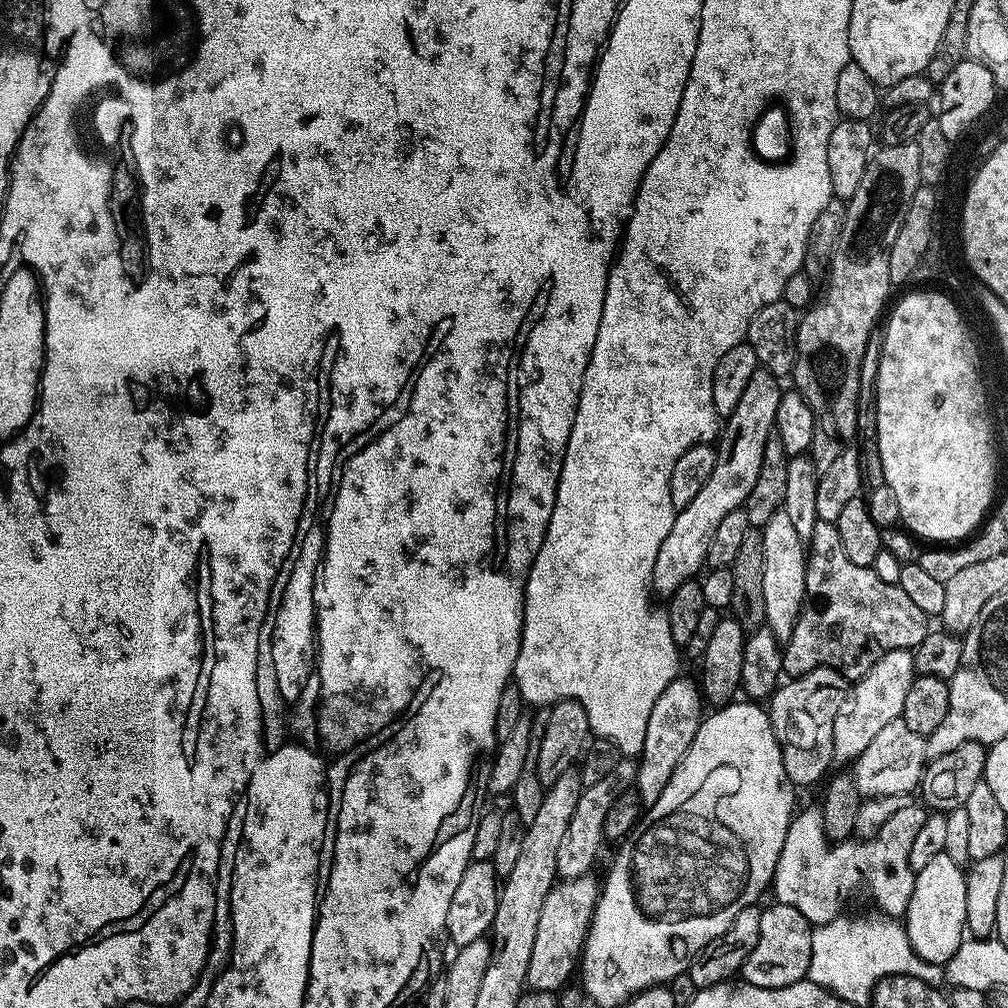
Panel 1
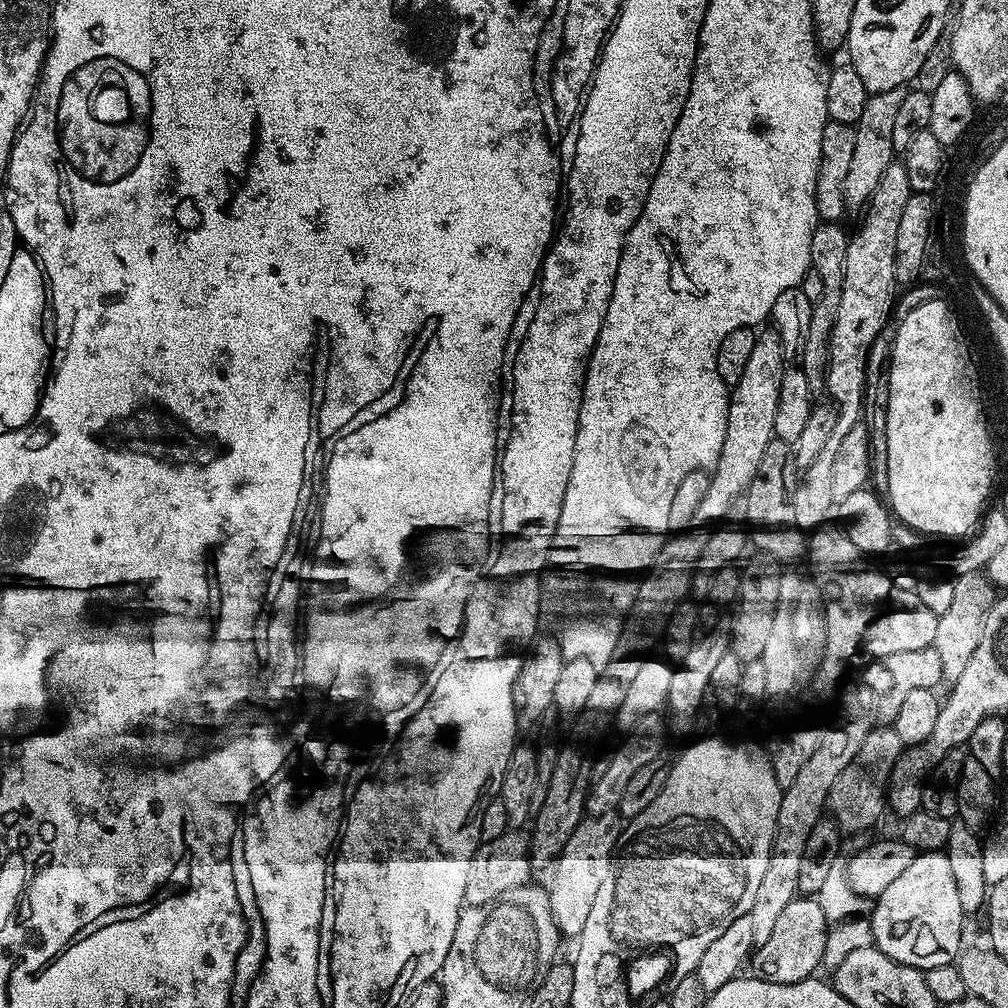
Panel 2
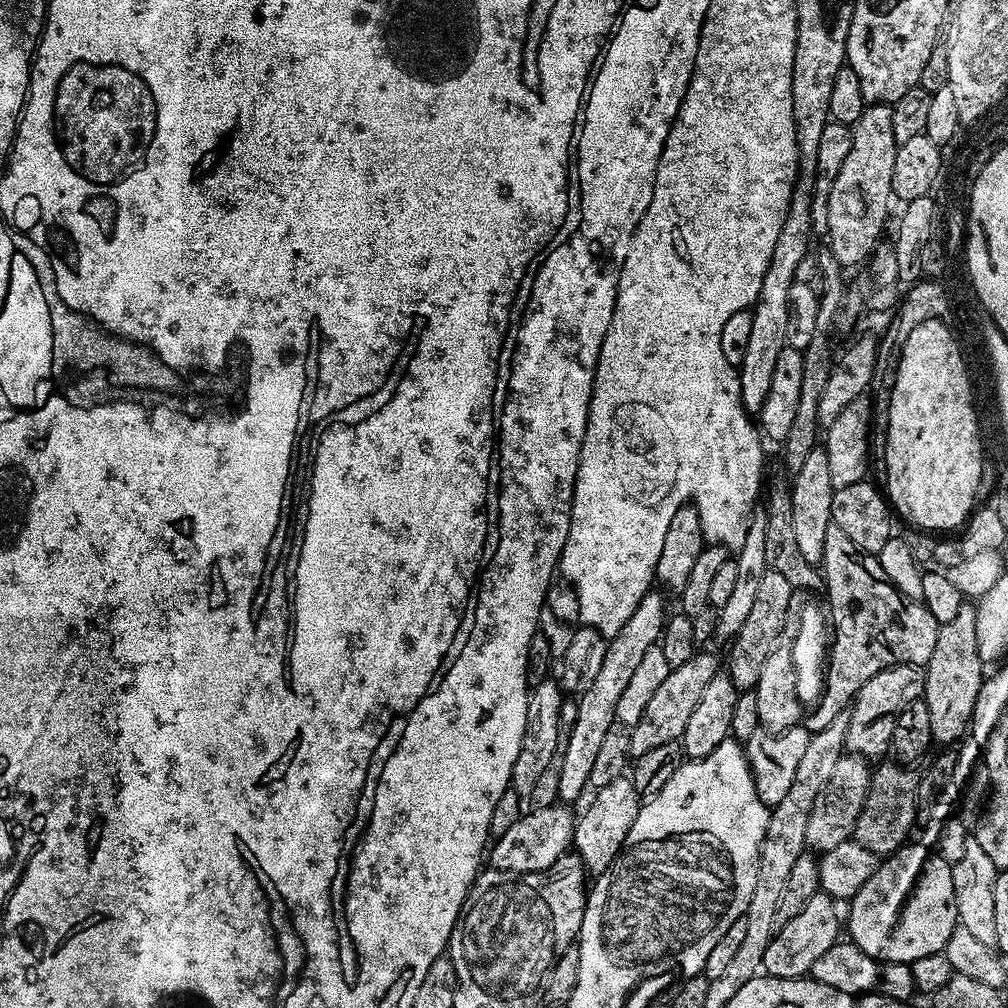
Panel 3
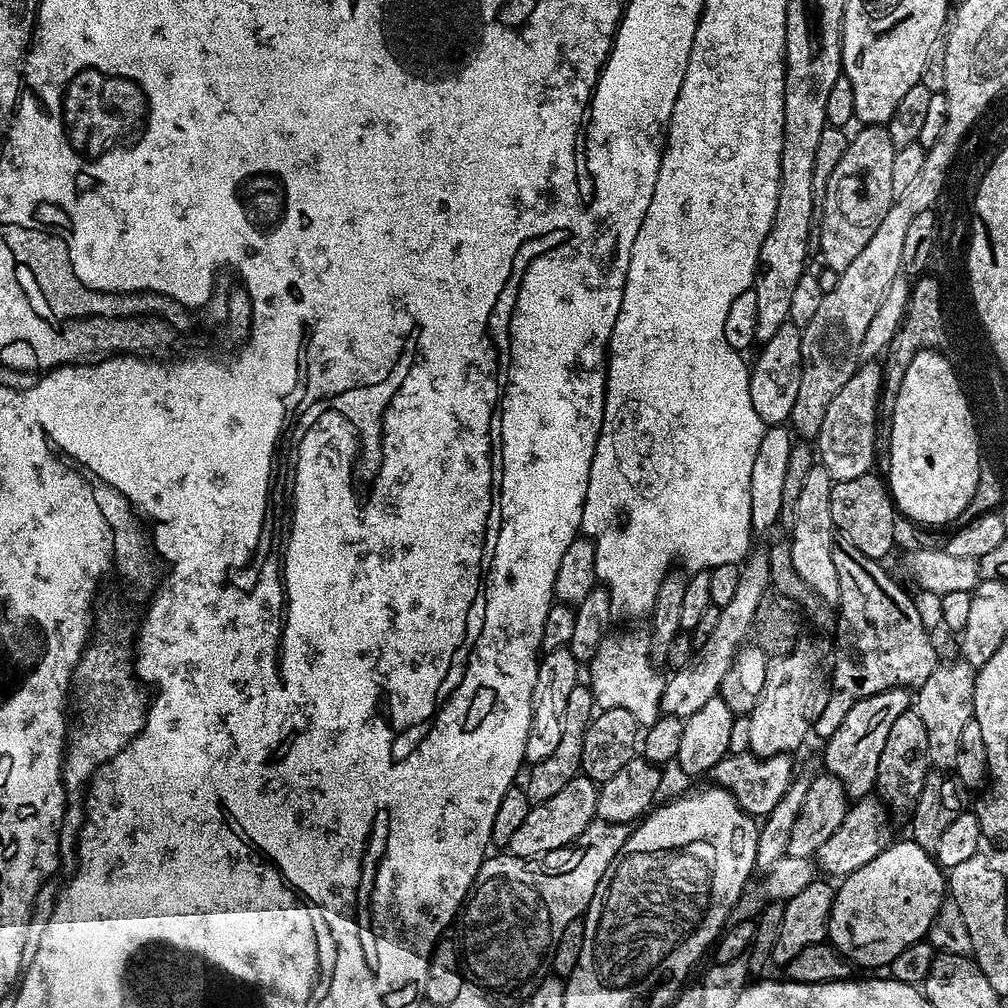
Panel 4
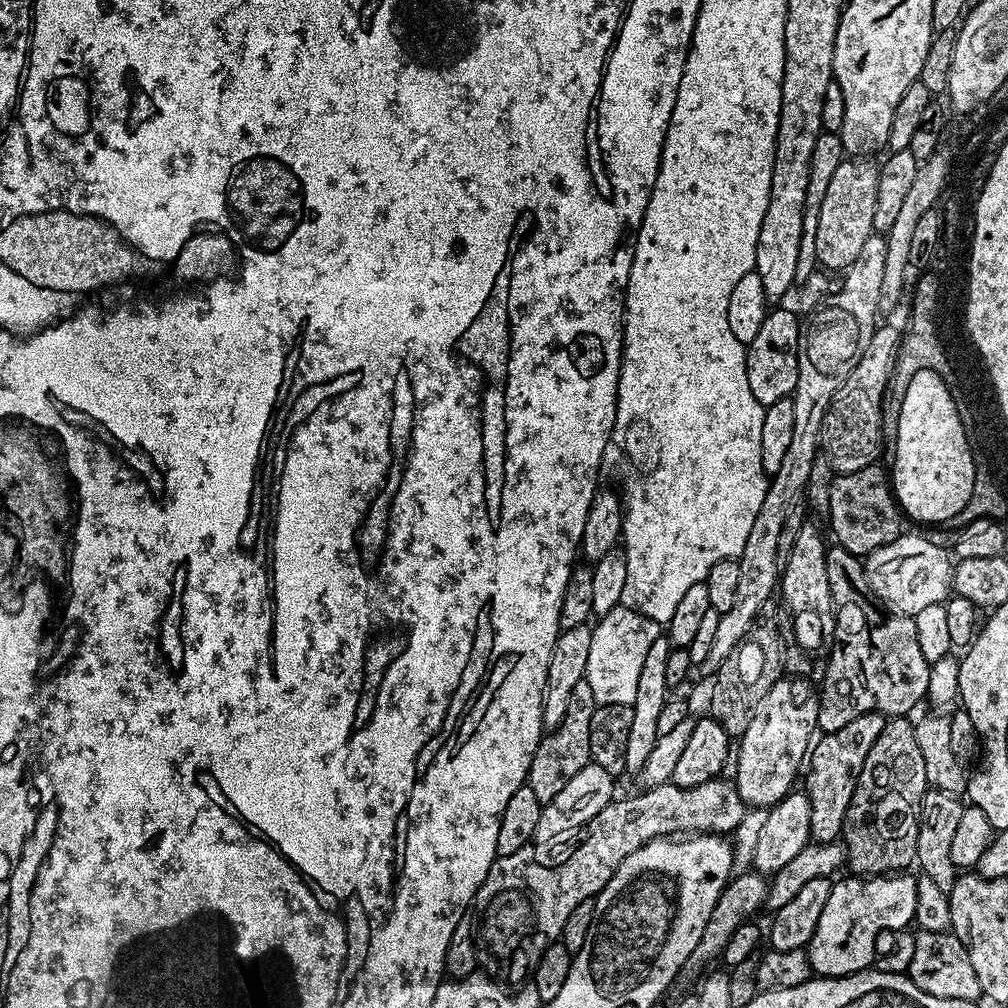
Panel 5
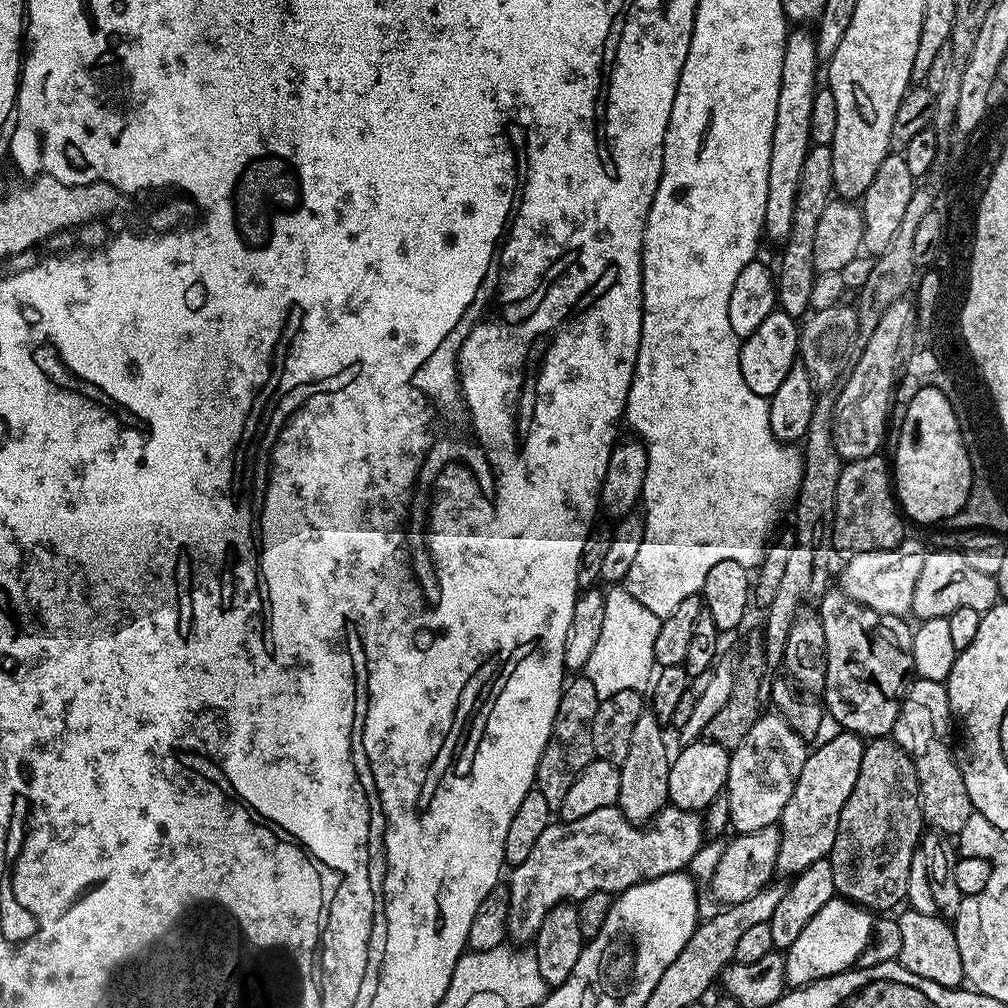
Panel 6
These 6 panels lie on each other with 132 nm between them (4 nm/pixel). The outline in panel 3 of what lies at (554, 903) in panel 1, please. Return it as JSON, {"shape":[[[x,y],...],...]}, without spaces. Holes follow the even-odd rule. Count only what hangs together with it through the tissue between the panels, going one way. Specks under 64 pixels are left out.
{"shape":[[[621,775],[610,782],[608,786],[595,789],[592,801],[584,813],[579,813],[572,829],[572,844],[575,855],[589,873],[599,874],[605,872],[614,862],[614,858],[624,847],[624,839],[630,834],[630,826],[634,826],[634,818],[638,818],[638,810],[642,803],[642,797],[636,791],[631,779],[627,775]]]}

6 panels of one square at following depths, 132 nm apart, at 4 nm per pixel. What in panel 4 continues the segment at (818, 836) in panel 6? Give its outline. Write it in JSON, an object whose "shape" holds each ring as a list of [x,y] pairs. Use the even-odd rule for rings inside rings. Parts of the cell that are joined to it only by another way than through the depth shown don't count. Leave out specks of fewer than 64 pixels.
{"shape":[[[891,688],[882,694],[862,698],[854,702],[850,714],[842,718],[842,726],[838,726],[838,730],[834,730],[834,734],[827,737],[823,771],[844,784],[844,792],[849,801],[858,801],[875,789],[878,758],[882,758],[882,749],[886,746],[890,729],[898,719],[898,714],[909,711],[913,704],[913,697],[907,688]]]}

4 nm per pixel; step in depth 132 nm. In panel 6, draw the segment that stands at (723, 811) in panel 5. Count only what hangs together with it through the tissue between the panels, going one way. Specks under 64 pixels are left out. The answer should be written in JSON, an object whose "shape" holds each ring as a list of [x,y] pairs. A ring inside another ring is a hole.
{"shape":[[[619,807],[594,810],[594,814],[586,814],[586,818],[548,824],[538,837],[534,850],[530,850],[530,858],[515,865],[511,887],[524,895],[525,918],[536,922],[555,904],[579,902],[595,892],[619,894],[643,880],[657,880],[671,872],[684,872],[703,840],[706,840],[703,819],[697,813],[683,812],[681,808],[664,807],[643,830],[637,830],[620,813]]]}

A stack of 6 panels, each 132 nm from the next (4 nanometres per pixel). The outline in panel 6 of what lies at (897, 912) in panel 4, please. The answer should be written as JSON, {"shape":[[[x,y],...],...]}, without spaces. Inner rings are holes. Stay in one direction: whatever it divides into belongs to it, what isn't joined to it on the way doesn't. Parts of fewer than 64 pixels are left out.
{"shape":[[[833,898],[806,922],[802,934],[783,953],[784,979],[789,985],[803,986],[815,980],[824,980],[839,972],[846,972],[859,961],[862,950],[872,936],[874,916],[867,908],[853,904],[851,900]]]}

